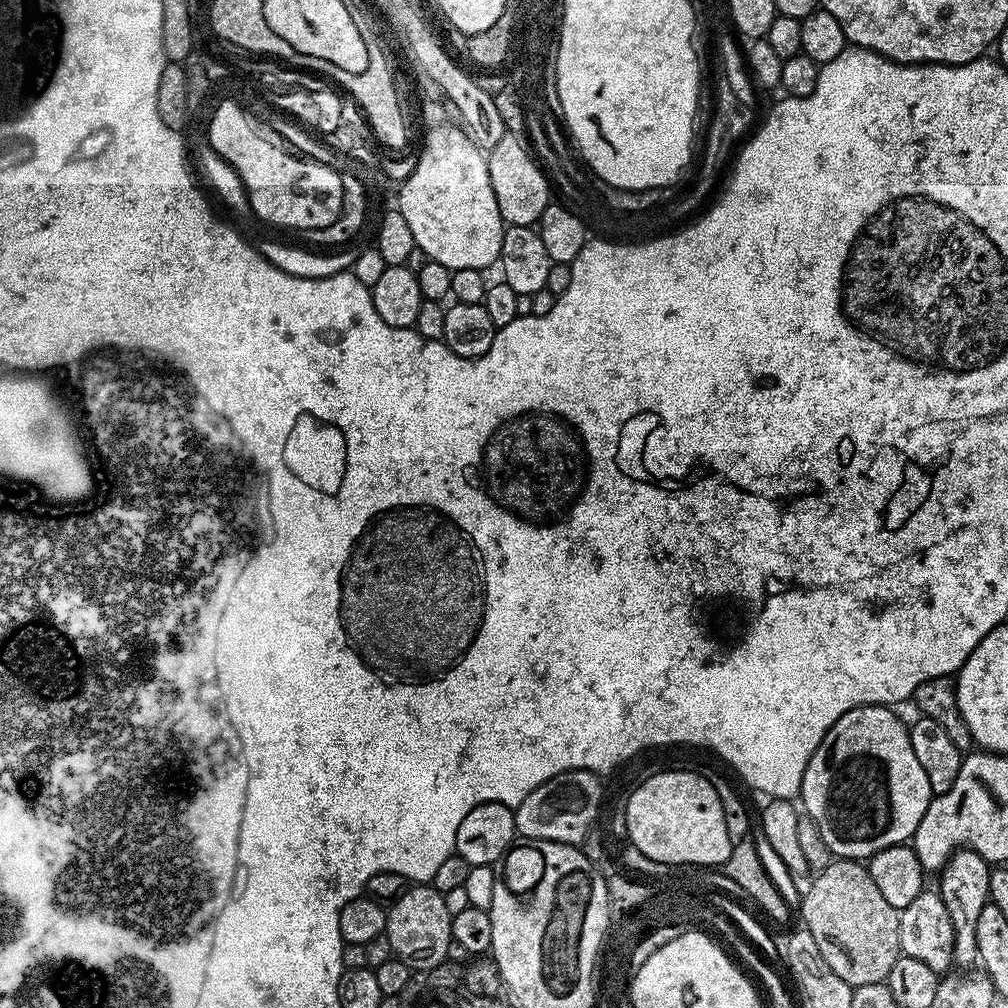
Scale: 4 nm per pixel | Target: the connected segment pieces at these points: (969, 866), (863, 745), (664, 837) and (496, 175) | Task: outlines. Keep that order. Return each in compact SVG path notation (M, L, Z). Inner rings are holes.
M969 848L960 851L945 862L938 873L940 885L938 891L946 906L946 914L950 914L950 926L954 926L953 961L961 964L961 969L968 970L978 960L978 917L982 914L982 906L990 903L990 874L992 868L989 861L983 860L979 854ZM972 964L972 965L971 965Z
M864 704L842 714L842 718L830 726L826 738L822 738L806 766L799 799L804 800L803 811L814 818L833 857L864 862L875 852L911 841L933 798L926 770L918 763L914 746L910 746L909 725L903 724L892 712L895 711L891 707L882 704Z
M656 772L648 776L626 798L629 828L632 828L634 844L639 844L639 852L649 852L656 860L699 860L707 866L722 866L730 858L734 836L728 833L730 821L724 815L717 785L711 784L696 772Z
M516 134L504 135L494 148L487 153L490 186L494 186L494 198L498 198L498 210L505 225L531 228L539 225L540 216L550 203L548 180L545 169L538 163L529 145Z

